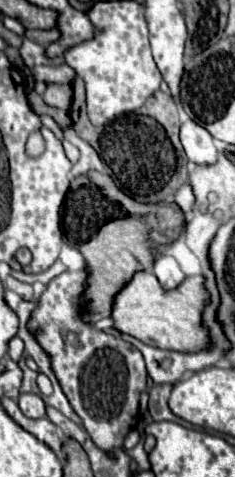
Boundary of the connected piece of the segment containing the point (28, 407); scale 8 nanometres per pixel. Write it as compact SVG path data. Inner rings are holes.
M24 393L20 395L20 401L18 401L22 413L30 419L40 419L40 417L46 417L46 405L42 401L40 395L34 395L34 393Z

